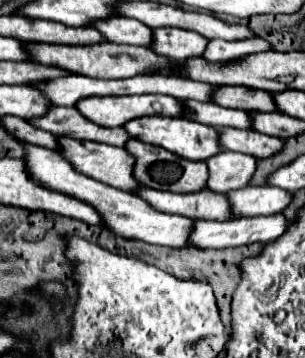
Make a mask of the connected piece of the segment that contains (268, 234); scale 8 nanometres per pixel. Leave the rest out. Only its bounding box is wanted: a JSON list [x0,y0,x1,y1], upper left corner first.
[190,214,288,248]

